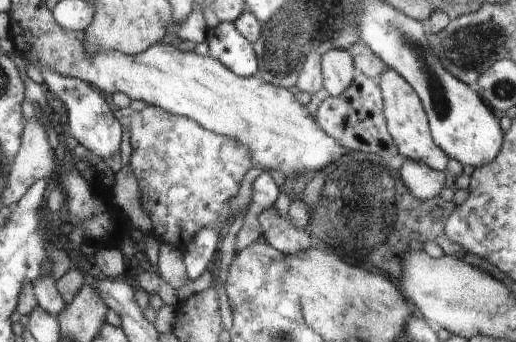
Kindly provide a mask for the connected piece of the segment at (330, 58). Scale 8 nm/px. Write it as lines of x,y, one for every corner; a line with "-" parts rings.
330,50
323,54
320,63
324,89
331,96
343,94
357,73
351,55
346,50

